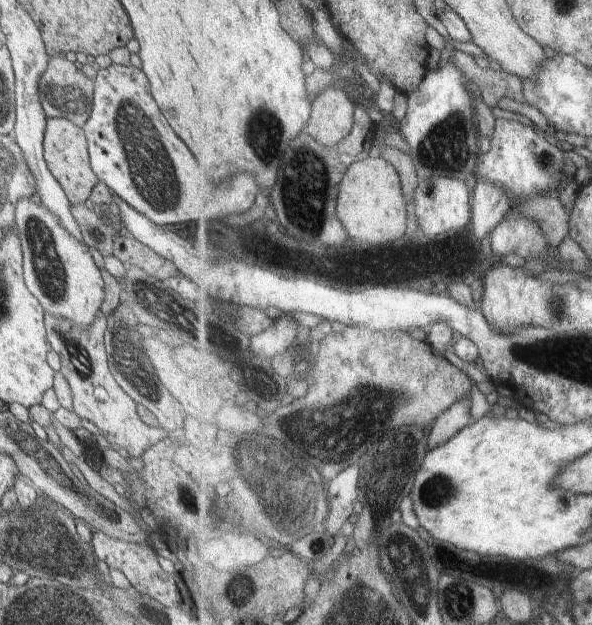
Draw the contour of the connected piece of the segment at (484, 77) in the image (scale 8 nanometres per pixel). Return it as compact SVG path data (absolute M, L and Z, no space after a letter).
M455 50L454 60L470 80L476 82L481 89L481 100L489 107L497 107L503 97L509 97L517 102L527 102L525 95L525 80L517 73L511 73L505 69L494 71L493 69L481 67L477 57L473 57L464 50Z

